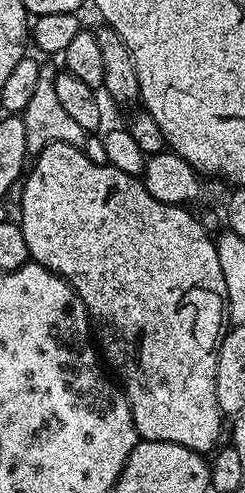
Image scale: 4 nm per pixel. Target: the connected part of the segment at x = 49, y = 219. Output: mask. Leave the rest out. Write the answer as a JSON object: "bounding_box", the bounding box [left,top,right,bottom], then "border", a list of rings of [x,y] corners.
{"bounding_box":[18,142,227,454],"border":[[[66,142],[47,144],[45,149],[34,156],[36,165],[27,169],[22,180],[20,192],[20,217],[18,223],[22,230],[22,238],[26,238],[26,250],[35,263],[55,276],[60,276],[82,298],[88,311],[91,331],[95,343],[102,353],[103,359],[110,365],[111,371],[121,376],[122,391],[128,399],[130,414],[134,418],[136,434],[140,440],[154,442],[174,442],[178,446],[186,446],[201,454],[208,454],[221,443],[220,419],[222,413],[216,397],[216,371],[218,370],[218,350],[222,339],[222,329],[226,324],[227,310],[226,283],[222,276],[221,263],[218,262],[216,241],[210,232],[203,228],[199,219],[187,212],[187,207],[179,204],[167,204],[151,197],[137,177],[123,173],[107,162],[95,164],[86,151]]]}

